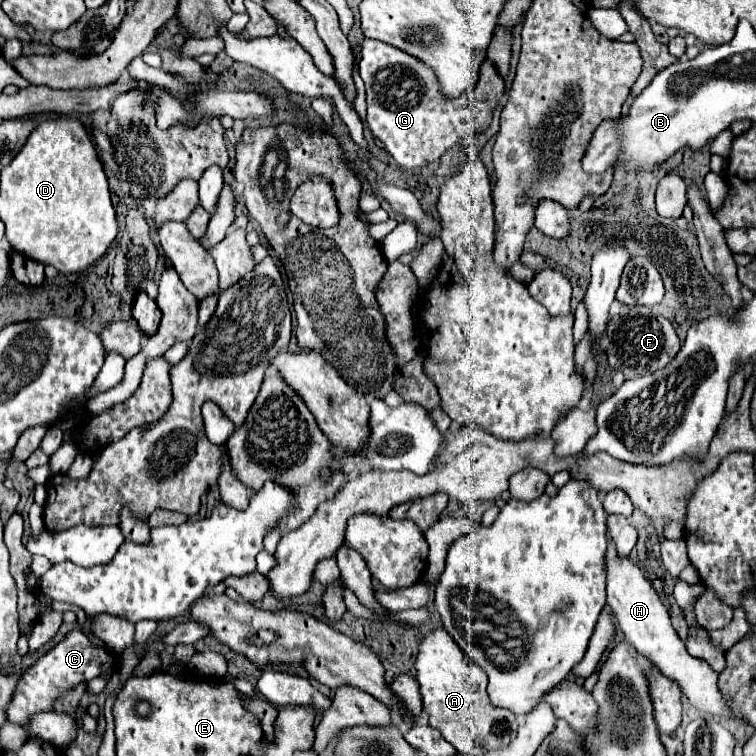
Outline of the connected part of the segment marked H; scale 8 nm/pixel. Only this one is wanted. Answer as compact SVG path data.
M608 537L608 549L604 557L604 571L606 571L606 603L614 611L614 617L618 619L618 625L622 627L626 639L644 655L648 657L668 679L674 679L682 693L688 697L692 707L710 713L714 717L734 717L736 715L728 709L726 695L718 689L718 673L712 671L704 661L694 659L680 637L676 635L668 609L662 605L658 593L654 591L652 583L644 577L640 567L630 557L620 557L616 553L614 543Z

